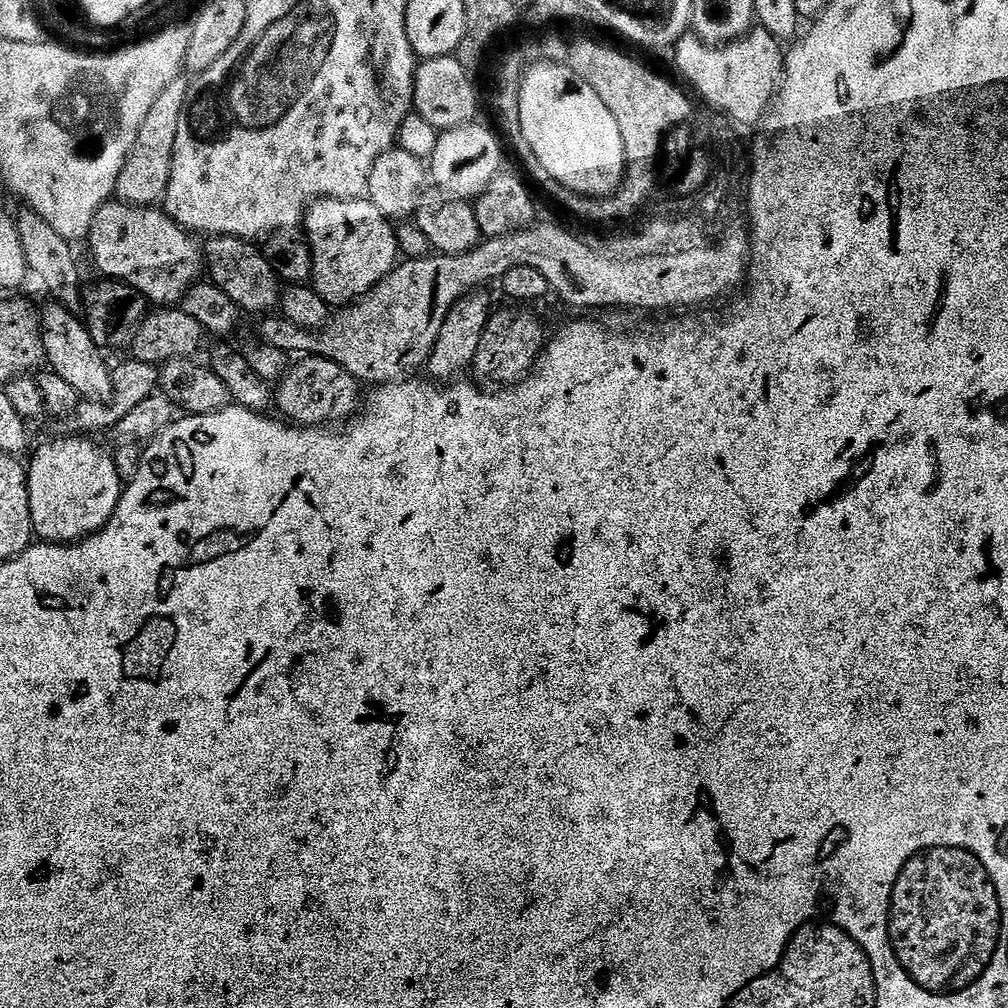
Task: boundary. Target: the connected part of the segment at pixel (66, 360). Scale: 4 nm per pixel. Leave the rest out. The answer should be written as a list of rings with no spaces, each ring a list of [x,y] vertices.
[[[49,303],[48,309],[42,312],[42,331],[44,333],[44,354],[46,364],[53,373],[60,375],[74,388],[80,398],[107,405],[112,399],[112,374],[110,364],[104,361],[101,345],[94,342],[94,338],[88,333],[87,323],[75,313],[69,312],[57,303]]]

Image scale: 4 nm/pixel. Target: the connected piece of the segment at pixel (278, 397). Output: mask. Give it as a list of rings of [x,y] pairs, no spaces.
[[[313,355],[301,360],[304,360],[301,364],[293,363],[275,385],[274,404],[280,407],[279,415],[289,416],[284,418],[296,426],[328,426],[331,420],[347,421],[355,417],[362,404],[361,385],[356,377],[323,356]]]

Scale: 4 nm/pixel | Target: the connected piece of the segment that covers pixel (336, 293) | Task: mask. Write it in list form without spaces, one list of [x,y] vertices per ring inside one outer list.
[[[367,198],[358,200],[318,200],[304,213],[303,231],[310,249],[310,284],[329,306],[347,306],[368,295],[397,267],[396,232],[393,221],[387,220]]]

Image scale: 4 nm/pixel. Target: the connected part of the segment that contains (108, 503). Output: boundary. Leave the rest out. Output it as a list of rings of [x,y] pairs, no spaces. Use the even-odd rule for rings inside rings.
[[[80,438],[84,440],[56,440],[53,444],[44,444],[36,453],[32,456],[32,465],[27,465],[26,471],[28,473],[28,493],[30,494],[30,514],[32,515],[32,530],[33,533],[41,541],[51,542],[53,544],[71,544],[73,542],[79,542],[88,539],[95,532],[100,532],[108,524],[108,519],[114,514],[114,510],[118,506],[120,501],[120,494],[122,491],[122,481],[118,476],[118,470],[116,469],[116,461],[111,455],[104,453],[102,449],[96,444],[91,444],[91,439]]]

